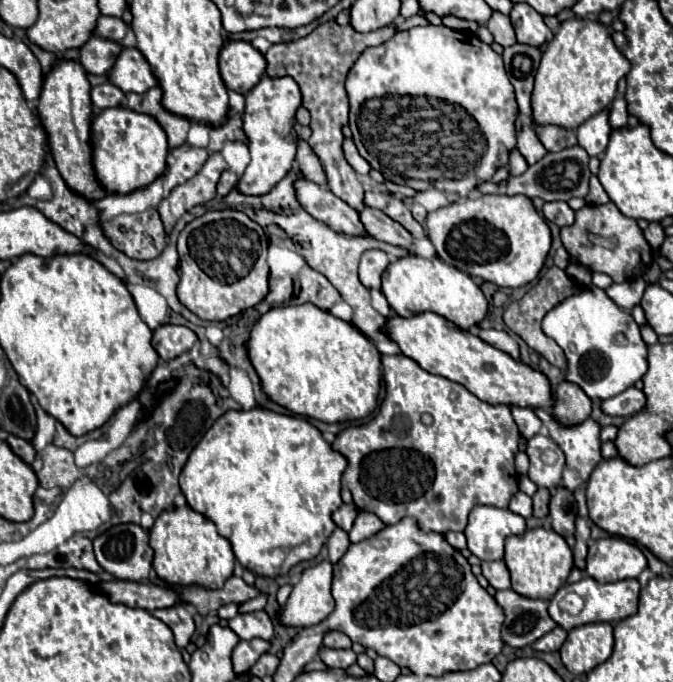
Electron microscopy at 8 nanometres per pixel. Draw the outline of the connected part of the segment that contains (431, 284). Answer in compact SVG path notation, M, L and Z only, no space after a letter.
M417 255L401 257L395 263L389 263L381 279L383 279L383 285L381 285L383 295L387 297L391 309L401 317L433 311L453 321L457 327L469 329L481 323L481 319L487 313L487 299L481 293L481 289L473 283L473 279L467 273L443 263L439 257L433 257L433 259L425 259Z

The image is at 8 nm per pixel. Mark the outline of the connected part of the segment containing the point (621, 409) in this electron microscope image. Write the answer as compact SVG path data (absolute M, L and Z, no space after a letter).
M629 387L627 391L605 399L601 403L601 411L611 417L629 417L645 407L645 395L637 387Z

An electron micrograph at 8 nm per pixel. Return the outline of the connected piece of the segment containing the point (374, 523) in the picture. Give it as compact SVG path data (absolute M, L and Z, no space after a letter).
M361 511L353 523L353 529L349 531L349 539L351 539L351 543L359 543L359 541L375 535L383 527L385 527L385 523L377 515Z

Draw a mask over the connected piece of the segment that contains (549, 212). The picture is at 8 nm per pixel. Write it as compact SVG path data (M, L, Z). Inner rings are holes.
M553 201L553 203L545 203L543 205L543 215L547 221L559 225L559 227L569 227L575 219L575 213L569 209L569 205L565 201Z

